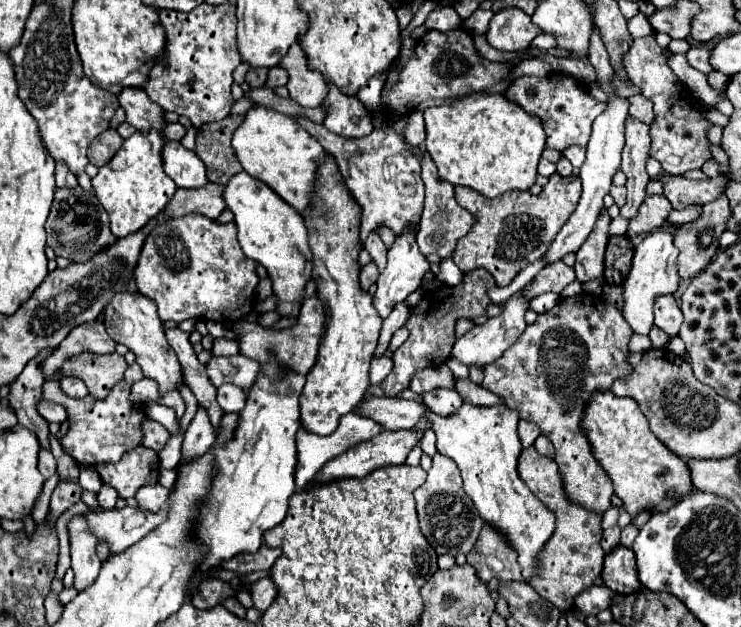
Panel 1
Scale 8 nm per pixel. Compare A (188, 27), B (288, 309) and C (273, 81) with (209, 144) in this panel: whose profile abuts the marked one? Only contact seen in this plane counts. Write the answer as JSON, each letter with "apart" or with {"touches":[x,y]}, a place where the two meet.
{"A":{"touches":[215,120]},"B":{"touches":[233,177]},"C":"apart"}

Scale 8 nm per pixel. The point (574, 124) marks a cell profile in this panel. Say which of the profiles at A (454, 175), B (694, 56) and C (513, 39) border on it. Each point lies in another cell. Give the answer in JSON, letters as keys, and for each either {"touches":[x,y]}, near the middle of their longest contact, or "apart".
{"A":{"touches":[529,114]},"B":"apart","C":"apart"}

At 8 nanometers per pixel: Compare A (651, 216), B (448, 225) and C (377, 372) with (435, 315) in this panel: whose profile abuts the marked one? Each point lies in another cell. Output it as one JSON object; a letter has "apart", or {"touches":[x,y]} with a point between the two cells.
{"A":"apart","B":"apart","C":{"touches":[390,372]}}

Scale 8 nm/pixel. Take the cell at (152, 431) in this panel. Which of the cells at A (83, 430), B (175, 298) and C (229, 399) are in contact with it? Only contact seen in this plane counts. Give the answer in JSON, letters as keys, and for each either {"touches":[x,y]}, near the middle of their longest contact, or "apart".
{"A":{"touches":[142,431]},"B":"apart","C":"apart"}

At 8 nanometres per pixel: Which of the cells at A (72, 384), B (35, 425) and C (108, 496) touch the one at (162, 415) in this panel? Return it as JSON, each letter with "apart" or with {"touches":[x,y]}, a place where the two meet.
{"A":"apart","B":"apart","C":"apart"}

